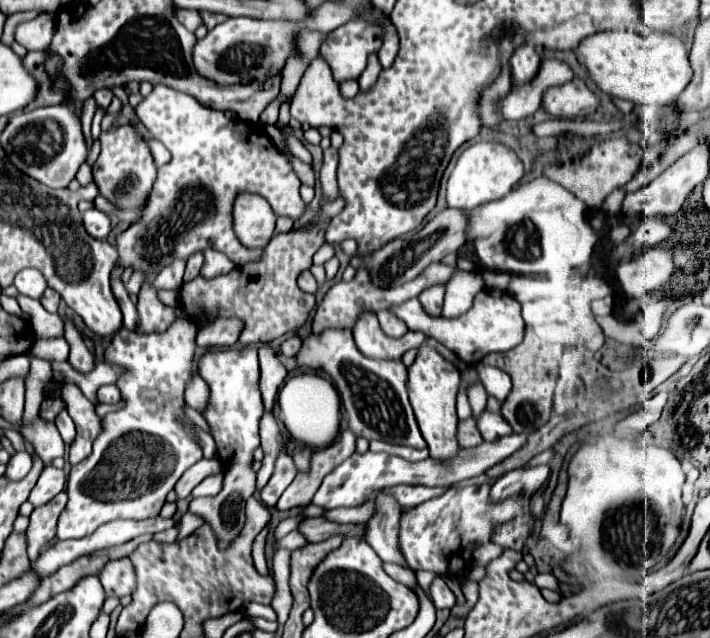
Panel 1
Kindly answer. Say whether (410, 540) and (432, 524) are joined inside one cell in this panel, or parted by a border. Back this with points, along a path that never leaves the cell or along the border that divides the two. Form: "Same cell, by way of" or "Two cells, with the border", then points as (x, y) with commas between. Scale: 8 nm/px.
Same cell, by way of (417, 542)

